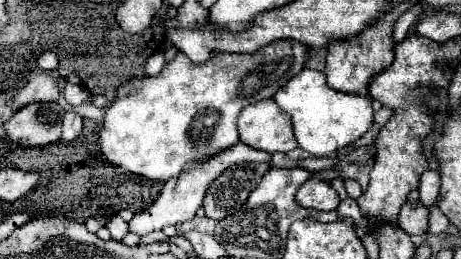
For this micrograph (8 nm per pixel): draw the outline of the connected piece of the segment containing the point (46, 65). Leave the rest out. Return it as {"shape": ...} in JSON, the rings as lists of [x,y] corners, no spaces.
{"shape":[[[46,51],[40,59],[38,59],[38,65],[42,71],[52,71],[58,67],[58,55],[54,51]]]}

